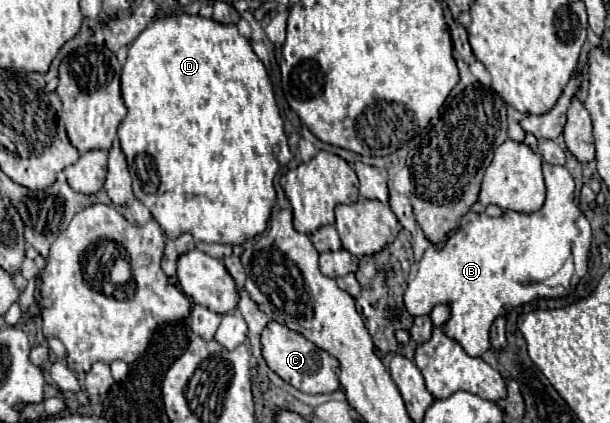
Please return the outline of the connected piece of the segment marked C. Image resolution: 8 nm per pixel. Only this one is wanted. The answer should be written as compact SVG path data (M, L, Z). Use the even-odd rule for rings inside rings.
M270 322L264 328L264 332L262 332L262 356L264 356L266 364L284 382L292 384L294 388L298 388L306 394L324 394L324 392L334 392L340 388L338 360L284 324Z

